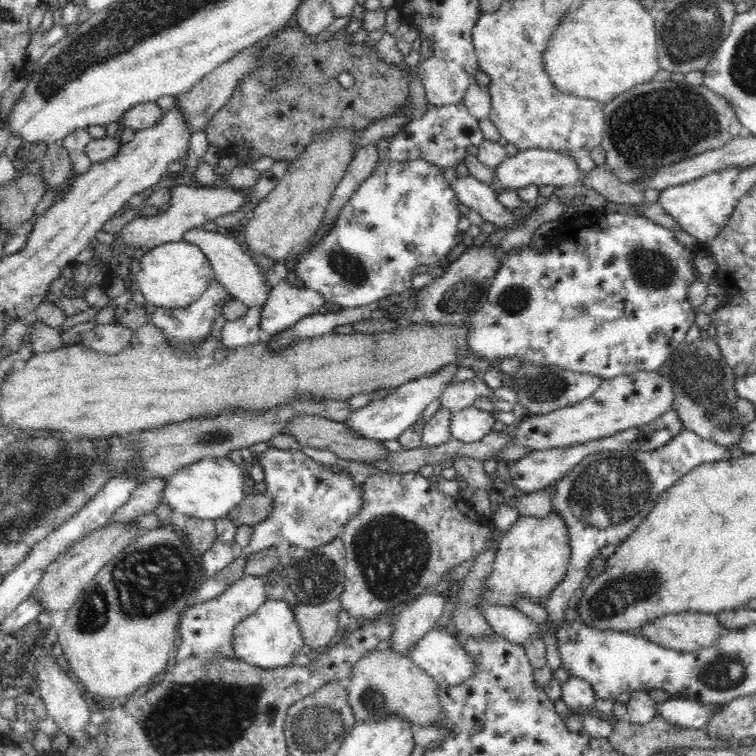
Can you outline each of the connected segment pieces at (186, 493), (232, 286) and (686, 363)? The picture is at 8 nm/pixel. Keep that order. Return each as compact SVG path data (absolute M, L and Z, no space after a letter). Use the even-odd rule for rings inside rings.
M229 457L204 458L172 474L171 478L167 480L162 502L171 512L180 512L188 518L214 520L226 516L232 508L245 500L244 486L249 481L243 468L236 462L232 462Z
M198 226L198 228L186 229L183 241L191 242L201 248L213 268L214 278L226 288L229 294L232 294L232 298L241 300L248 308L252 306L260 308L266 304L273 288L266 281L266 275L260 271L256 262L248 253L246 254L246 249L240 239L227 234L226 231L210 231Z
M698 338L692 344L681 343L659 370L662 371L662 375L672 379L674 389L672 409L683 423L683 429L728 449L738 444L742 437L742 428L740 428L740 414L735 407L738 396L733 389L738 376L723 359L715 339ZM724 426L730 428L724 430Z

